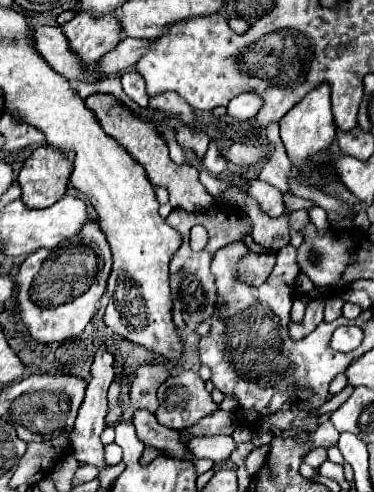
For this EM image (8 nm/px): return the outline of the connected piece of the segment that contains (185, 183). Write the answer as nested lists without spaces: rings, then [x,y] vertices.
[[[91,94],[91,96],[87,96],[85,104],[87,104],[87,108],[91,108],[95,112],[95,116],[101,122],[103,130],[109,136],[113,136],[145,168],[151,184],[153,186],[167,186],[167,190],[169,190],[169,202],[171,202],[173,208],[181,208],[181,210],[187,210],[187,212],[203,212],[205,208],[213,208],[215,198],[199,182],[197,170],[193,166],[189,166],[189,164],[177,166],[169,158],[167,144],[157,134],[157,130],[153,128],[153,124],[147,124],[147,122],[139,120],[137,116],[133,116],[111,94]]]

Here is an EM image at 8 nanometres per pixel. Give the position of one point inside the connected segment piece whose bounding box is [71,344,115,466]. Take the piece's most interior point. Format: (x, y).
(85, 443)

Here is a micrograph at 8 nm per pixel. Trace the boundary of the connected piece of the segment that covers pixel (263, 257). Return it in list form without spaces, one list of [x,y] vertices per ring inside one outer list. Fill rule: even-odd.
[[[249,252],[249,256],[245,256],[239,264],[241,272],[239,278],[247,280],[249,284],[263,284],[263,280],[271,274],[275,264],[275,254],[257,254],[257,252]]]

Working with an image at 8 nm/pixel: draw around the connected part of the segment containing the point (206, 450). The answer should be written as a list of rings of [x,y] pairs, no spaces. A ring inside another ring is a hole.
[[[211,436],[211,438],[193,438],[189,442],[189,450],[195,458],[211,458],[213,462],[223,462],[235,450],[235,442],[231,436]]]

